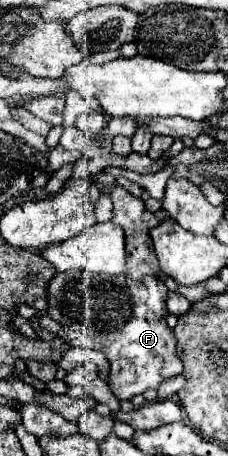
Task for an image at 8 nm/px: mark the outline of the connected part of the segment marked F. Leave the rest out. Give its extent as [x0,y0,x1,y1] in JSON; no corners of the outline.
[48,186,182,400]

